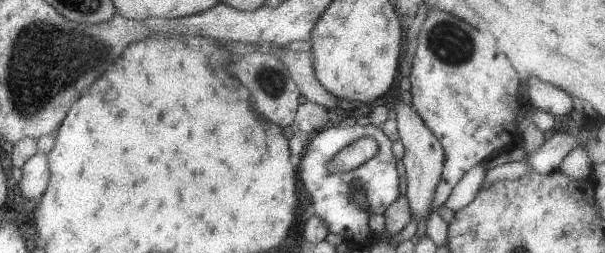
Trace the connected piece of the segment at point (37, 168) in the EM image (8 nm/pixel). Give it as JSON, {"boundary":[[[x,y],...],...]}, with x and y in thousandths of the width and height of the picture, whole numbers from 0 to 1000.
{"boundary":[[[60,601],[35,660],[38,696],[33,723],[35,763],[51,794],[64,794],[76,755],[83,692],[81,621],[69,601]]]}

